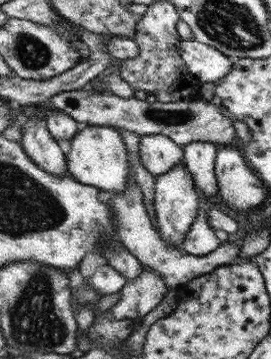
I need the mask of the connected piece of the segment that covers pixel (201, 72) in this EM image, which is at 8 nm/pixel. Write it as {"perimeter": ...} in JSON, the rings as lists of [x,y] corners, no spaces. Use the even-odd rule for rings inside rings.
{"perimeter":[[[182,39],[177,46],[189,72],[199,83],[216,84],[231,69],[232,59],[196,40],[190,42]]]}

